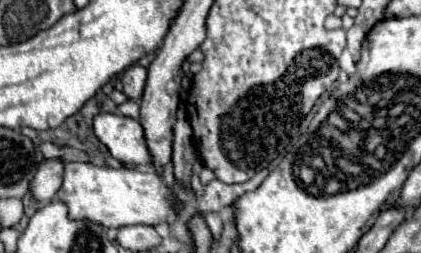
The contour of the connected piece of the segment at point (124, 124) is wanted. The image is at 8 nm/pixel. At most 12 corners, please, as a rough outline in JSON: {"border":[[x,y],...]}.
{"border":[[95,116],[95,136],[123,164],[151,164],[143,126]]}

